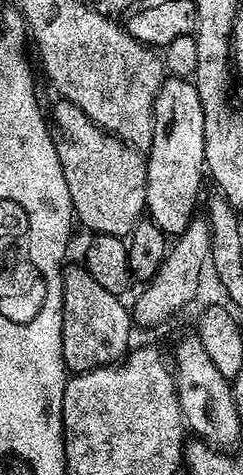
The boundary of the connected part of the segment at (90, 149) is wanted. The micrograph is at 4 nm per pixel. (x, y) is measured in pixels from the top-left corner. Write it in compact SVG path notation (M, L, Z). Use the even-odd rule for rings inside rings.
M60 98L50 110L52 141L66 174L70 202L77 221L89 228L89 233L128 238L145 215L147 159L137 149L102 130L74 102Z

